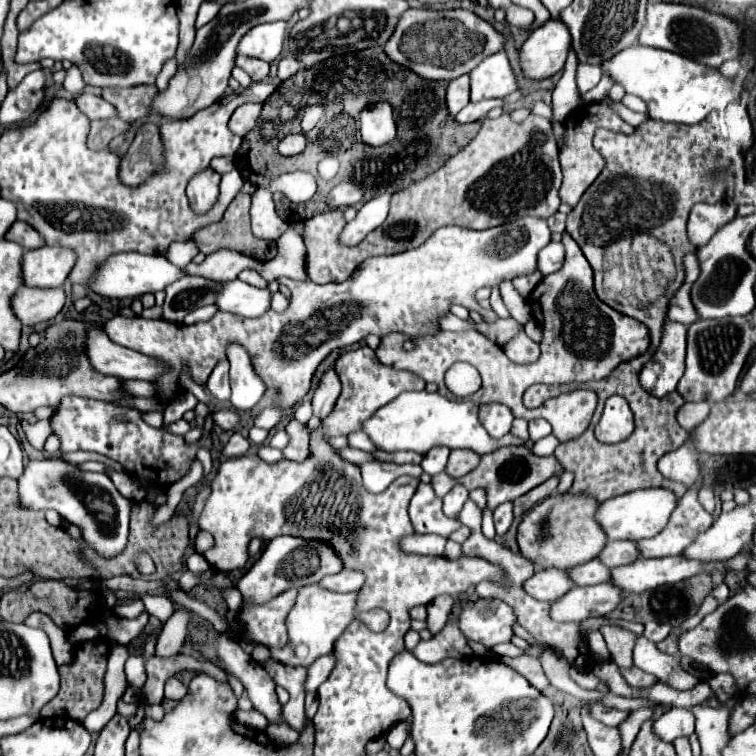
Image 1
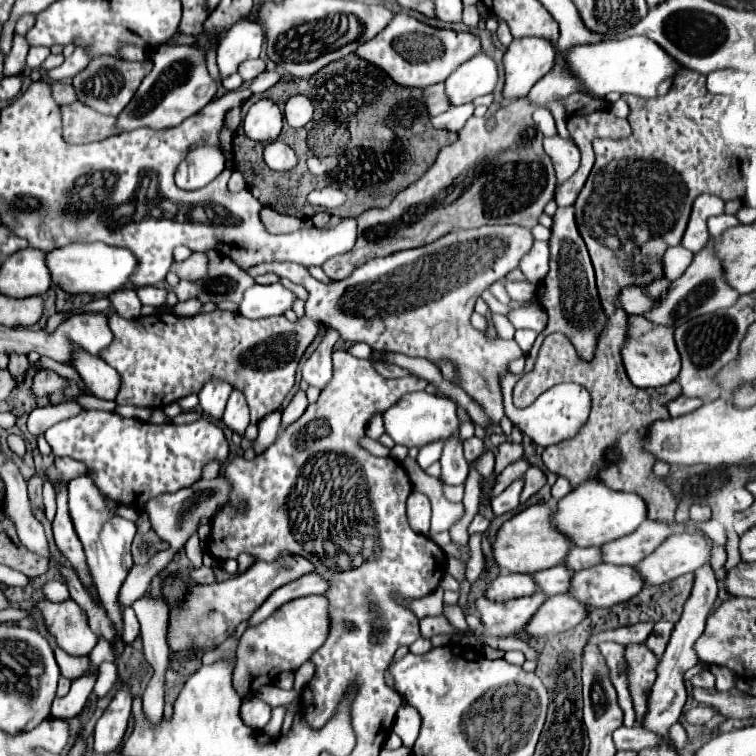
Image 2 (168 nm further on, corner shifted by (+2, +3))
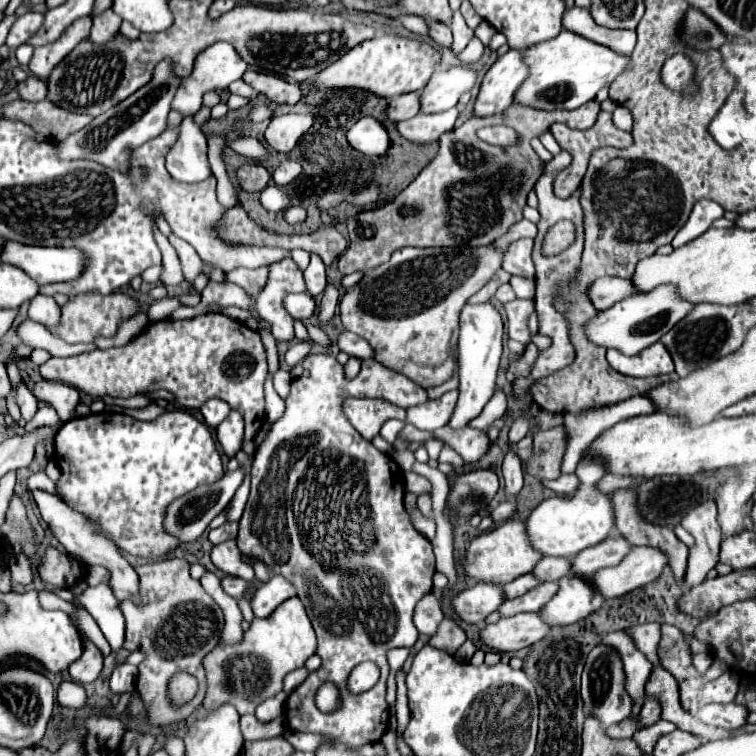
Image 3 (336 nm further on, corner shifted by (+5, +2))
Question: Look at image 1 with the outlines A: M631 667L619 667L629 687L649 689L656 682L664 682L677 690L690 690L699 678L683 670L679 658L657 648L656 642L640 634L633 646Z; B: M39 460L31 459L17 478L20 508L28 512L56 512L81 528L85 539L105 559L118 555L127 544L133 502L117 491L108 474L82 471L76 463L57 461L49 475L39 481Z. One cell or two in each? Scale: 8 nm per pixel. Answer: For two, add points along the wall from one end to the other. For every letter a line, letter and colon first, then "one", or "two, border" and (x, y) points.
A: two, border (633, 664), (646, 672), (652, 673), (657, 680)
B: one

